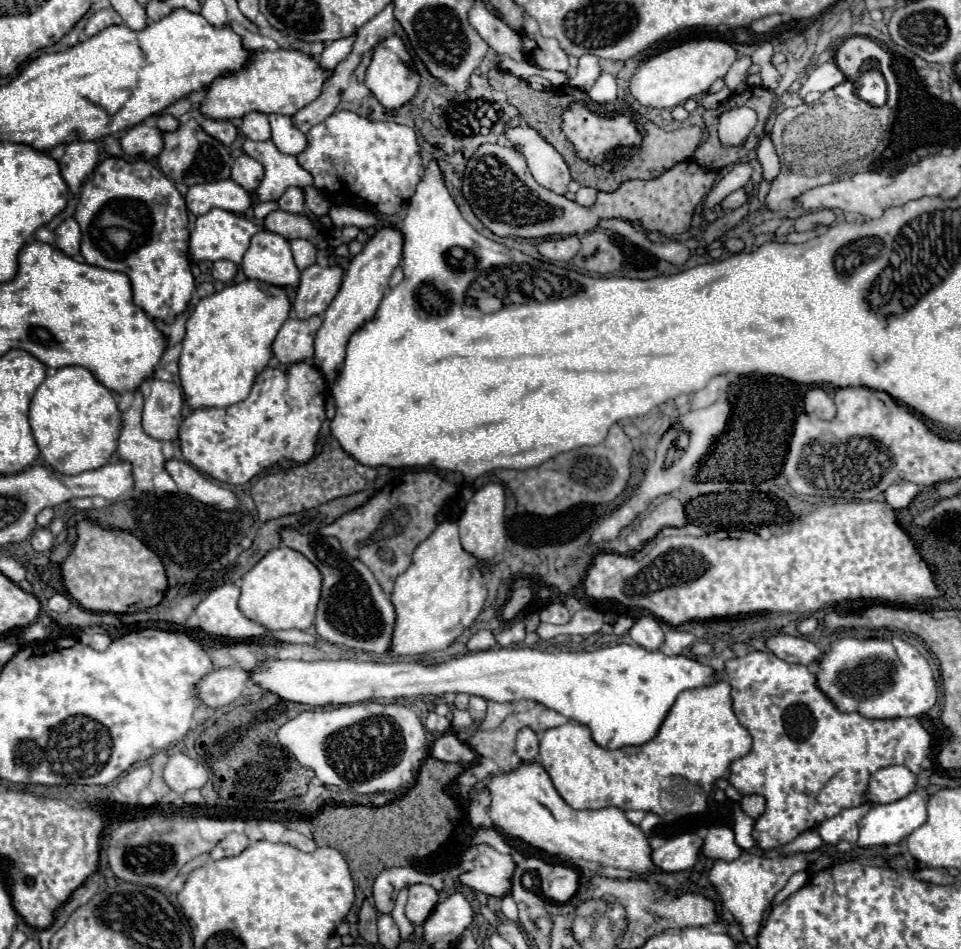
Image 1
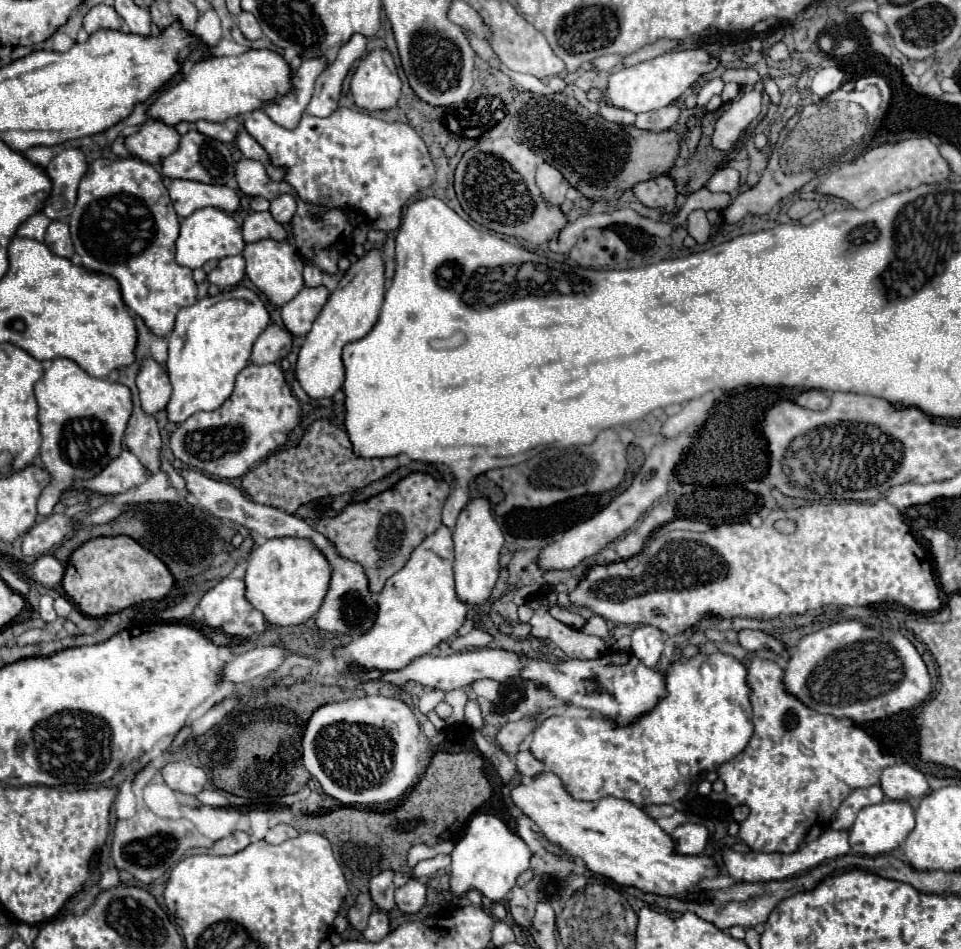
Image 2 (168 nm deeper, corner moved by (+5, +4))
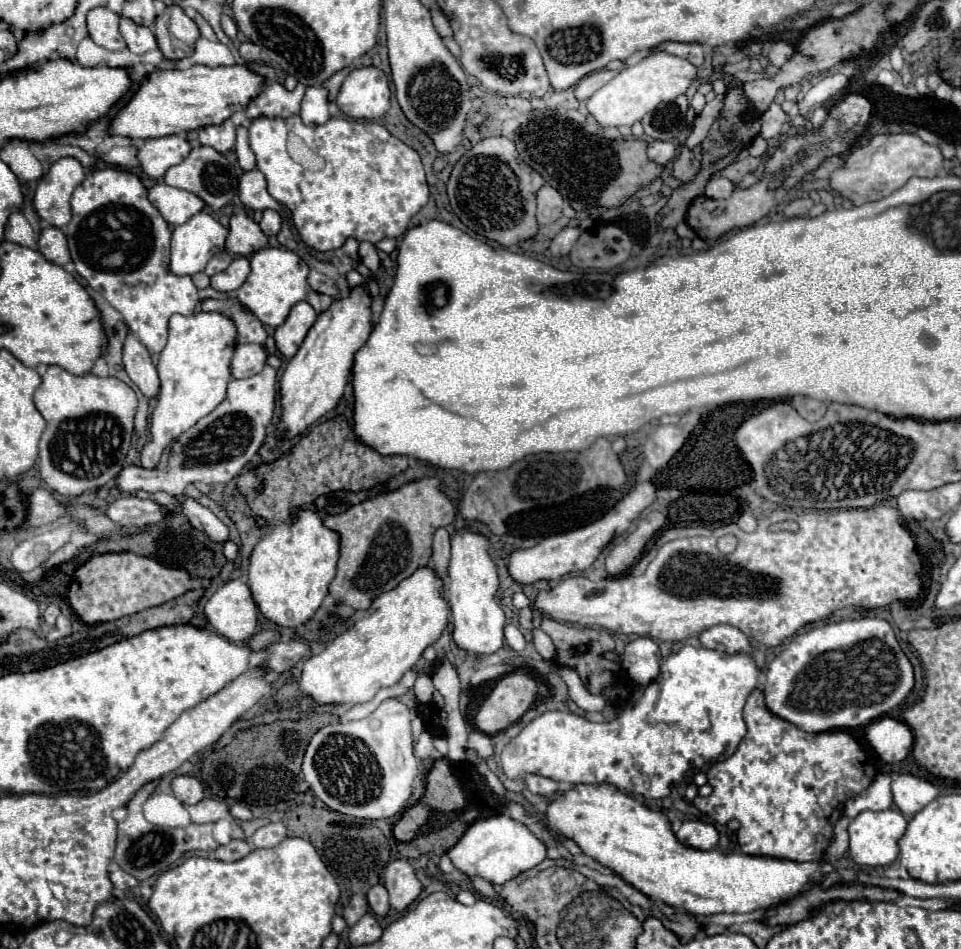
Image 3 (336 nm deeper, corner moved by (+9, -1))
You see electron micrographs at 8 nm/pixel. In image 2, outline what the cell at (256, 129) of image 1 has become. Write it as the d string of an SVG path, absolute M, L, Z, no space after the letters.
M339 107L331 117L325 119L303 115L295 129L285 129L273 123L261 109L257 109L245 117L245 129L251 137L255 137L255 141L259 141L259 145L263 145L263 149L267 149L271 163L285 169L283 181L297 191L301 201L321 205L323 209L357 211L373 229L379 231L395 231L401 225L401 215L407 201L435 181L435 167L427 145L415 133L415 129L405 123L387 123L355 109Z

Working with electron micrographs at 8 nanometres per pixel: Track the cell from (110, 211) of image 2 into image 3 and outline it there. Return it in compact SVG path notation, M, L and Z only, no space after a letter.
M103 168L89 172L87 178L75 188L71 196L71 222L65 228L71 260L75 262L77 274L87 280L89 288L101 294L115 310L121 312L129 330L139 336L151 354L159 354L167 344L167 324L173 314L189 316L199 300L197 288L189 276L175 276L169 272L169 242L171 228L159 210L149 202L147 188L137 174L121 168Z

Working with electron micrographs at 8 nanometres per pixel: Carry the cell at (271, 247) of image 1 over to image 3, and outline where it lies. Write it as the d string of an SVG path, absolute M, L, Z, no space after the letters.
M263 248L263 250L257 250L253 256L251 256L251 272L245 280L245 284L235 290L235 292L221 293L214 290L211 286L200 290L199 298L201 300L207 298L214 299L235 299L239 302L243 302L263 324L269 324L273 328L277 328L279 324L285 322L291 306L295 306L297 302L305 300L307 296L307 274L309 274L309 268L307 264L301 260L299 254L291 252L291 250L285 250L285 248Z

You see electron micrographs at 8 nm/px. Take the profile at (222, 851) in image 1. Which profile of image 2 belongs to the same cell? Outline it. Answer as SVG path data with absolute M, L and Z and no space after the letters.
M233 833L233 835L225 837L225 839L215 841L213 853L215 855L233 855L233 853L245 849L249 843L251 843L251 839L249 839L247 833Z

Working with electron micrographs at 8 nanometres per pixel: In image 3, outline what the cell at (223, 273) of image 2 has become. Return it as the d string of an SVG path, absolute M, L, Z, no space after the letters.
M237 256L237 258L229 264L227 270L211 276L211 286L213 286L215 290L219 290L219 292L237 290L237 288L245 282L249 270L251 270L249 260L247 260L245 256Z

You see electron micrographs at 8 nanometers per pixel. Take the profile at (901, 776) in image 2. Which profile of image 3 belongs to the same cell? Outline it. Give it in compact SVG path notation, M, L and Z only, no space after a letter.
M893 774L891 782L893 802L903 814L915 814L923 806L927 806L933 798L937 798L937 788L923 778L911 774Z

